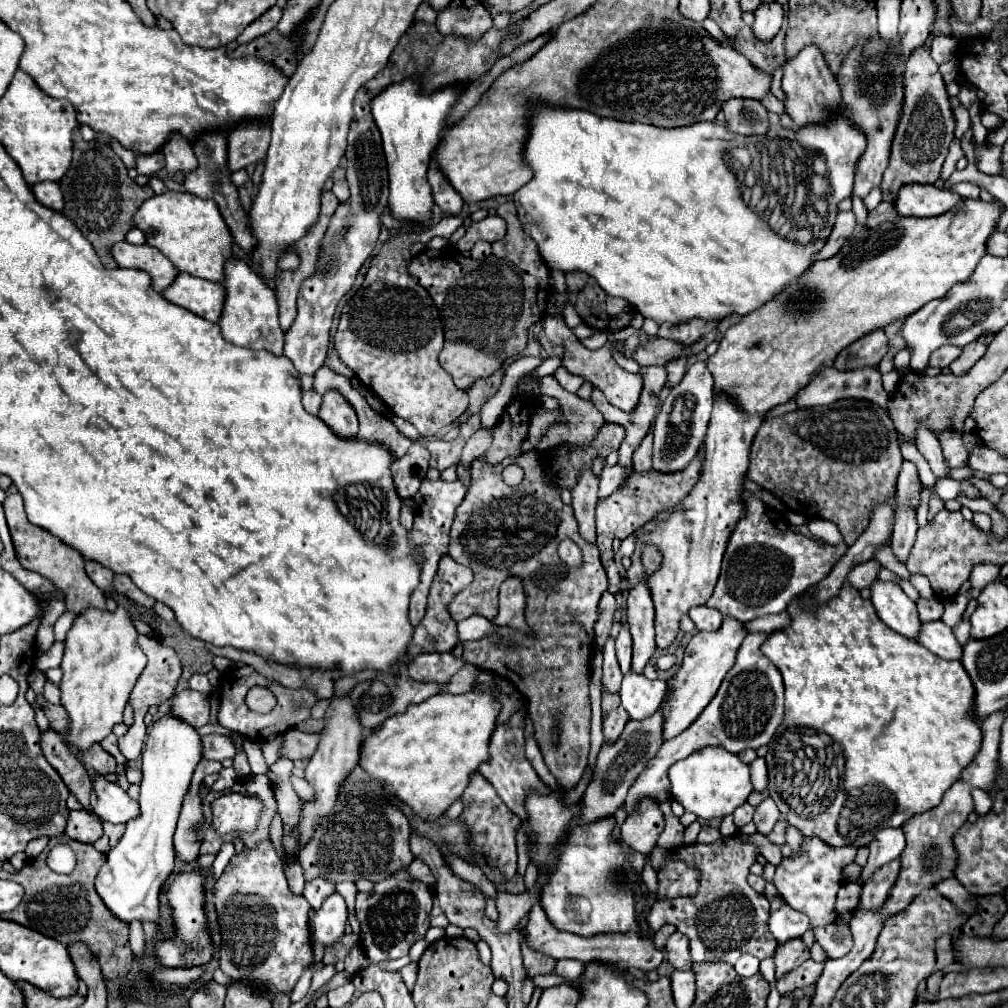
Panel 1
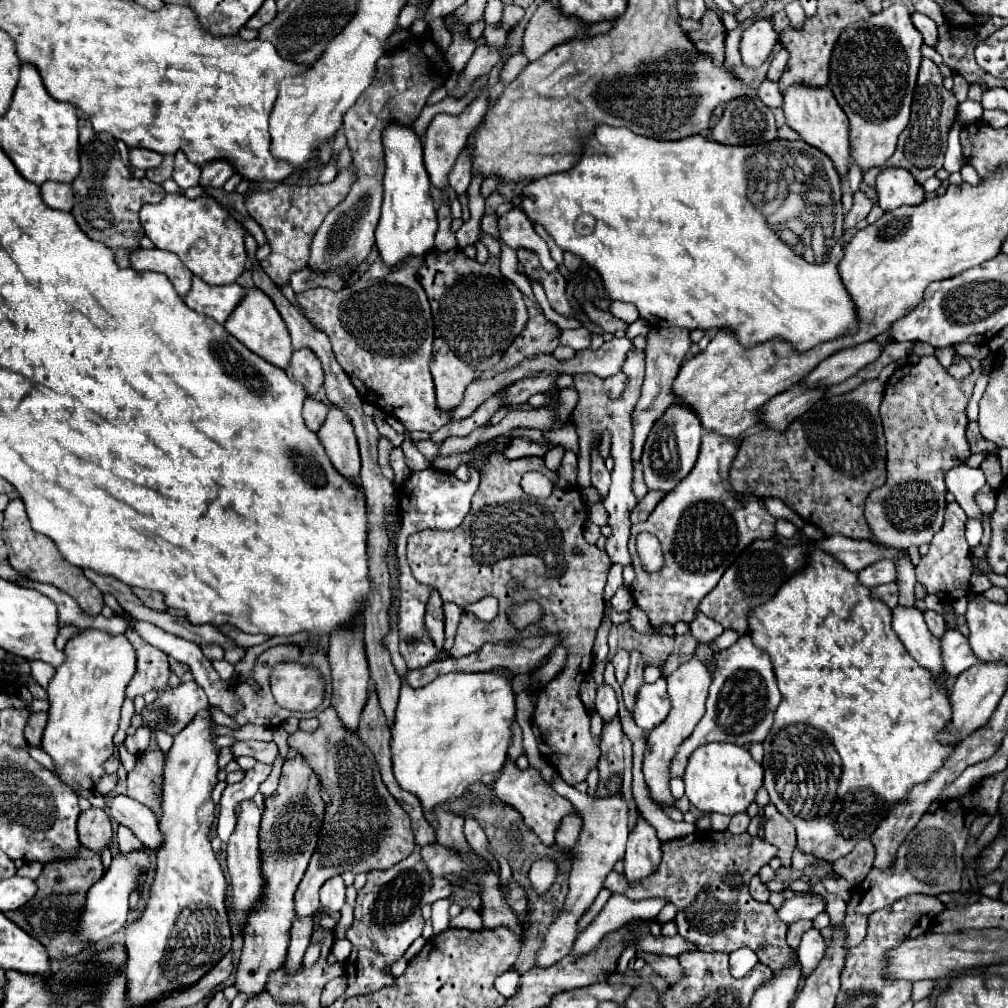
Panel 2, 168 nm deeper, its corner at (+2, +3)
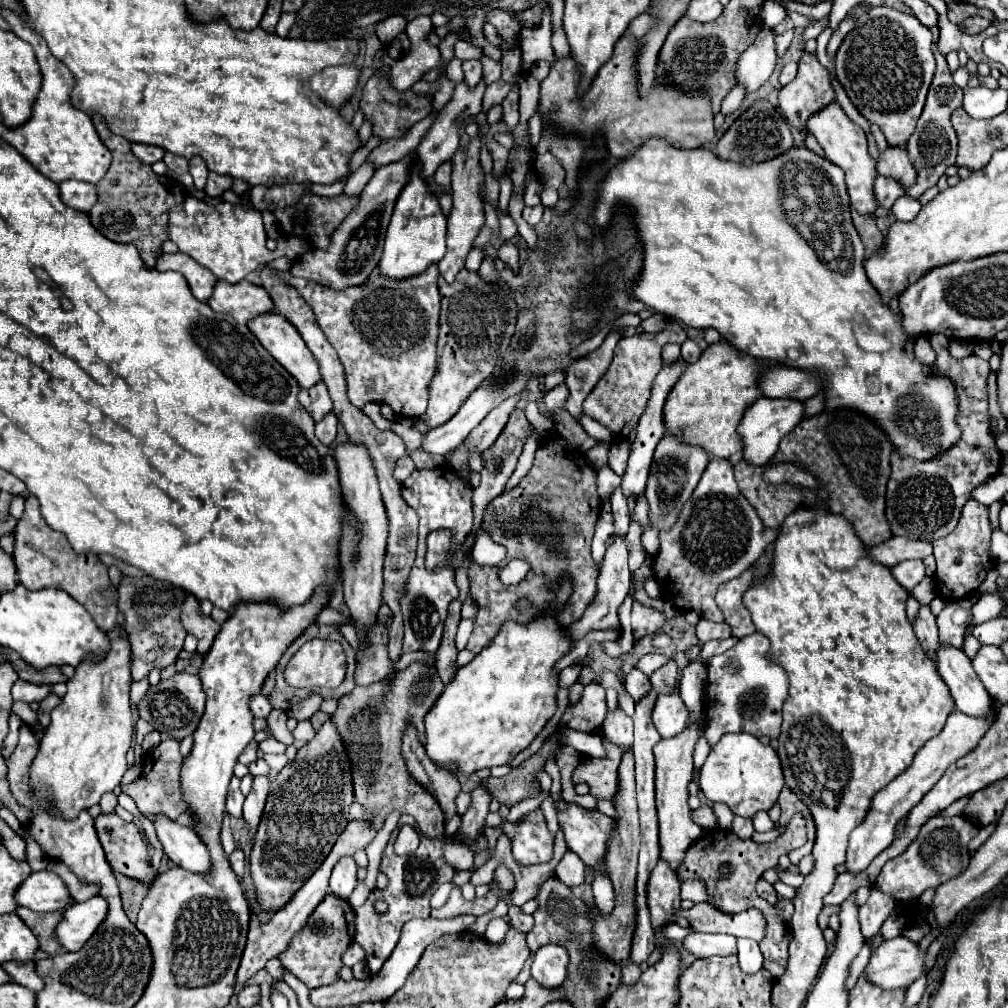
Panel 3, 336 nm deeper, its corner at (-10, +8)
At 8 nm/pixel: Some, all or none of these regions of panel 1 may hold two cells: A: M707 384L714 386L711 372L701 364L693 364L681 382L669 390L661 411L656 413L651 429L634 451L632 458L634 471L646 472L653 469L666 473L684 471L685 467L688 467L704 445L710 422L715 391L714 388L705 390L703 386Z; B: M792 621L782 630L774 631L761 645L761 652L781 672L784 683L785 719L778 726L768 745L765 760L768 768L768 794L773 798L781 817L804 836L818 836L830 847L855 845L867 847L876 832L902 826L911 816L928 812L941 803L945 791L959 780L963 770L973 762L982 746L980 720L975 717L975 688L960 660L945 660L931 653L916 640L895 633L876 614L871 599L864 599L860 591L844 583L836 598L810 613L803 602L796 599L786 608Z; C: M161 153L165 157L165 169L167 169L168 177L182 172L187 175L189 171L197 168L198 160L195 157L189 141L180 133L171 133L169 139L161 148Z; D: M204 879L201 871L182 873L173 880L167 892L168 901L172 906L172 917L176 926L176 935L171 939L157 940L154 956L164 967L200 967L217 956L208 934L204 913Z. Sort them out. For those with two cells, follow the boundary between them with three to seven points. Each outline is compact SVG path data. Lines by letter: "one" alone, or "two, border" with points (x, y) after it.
A: two, border (651, 428), (653, 435), (651, 448), (652, 468)
B: one
C: one
D: one

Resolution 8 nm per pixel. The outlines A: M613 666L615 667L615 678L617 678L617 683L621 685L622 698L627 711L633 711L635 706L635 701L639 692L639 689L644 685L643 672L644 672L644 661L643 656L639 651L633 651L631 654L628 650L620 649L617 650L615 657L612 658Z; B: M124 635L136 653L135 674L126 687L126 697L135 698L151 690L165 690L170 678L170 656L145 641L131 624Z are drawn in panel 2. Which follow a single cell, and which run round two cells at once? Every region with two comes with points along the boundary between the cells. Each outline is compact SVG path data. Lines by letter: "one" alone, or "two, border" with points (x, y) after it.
A: two, border (630, 654), (627, 674), (622, 684)
B: one

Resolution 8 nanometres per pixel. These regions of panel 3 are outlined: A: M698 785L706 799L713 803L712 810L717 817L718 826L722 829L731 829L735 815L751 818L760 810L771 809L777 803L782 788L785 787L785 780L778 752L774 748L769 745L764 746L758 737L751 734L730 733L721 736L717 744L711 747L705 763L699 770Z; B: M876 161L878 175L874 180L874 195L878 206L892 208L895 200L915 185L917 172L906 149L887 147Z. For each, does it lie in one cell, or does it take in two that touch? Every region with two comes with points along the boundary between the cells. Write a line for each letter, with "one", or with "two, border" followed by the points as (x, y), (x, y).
A: two, border (713, 803), (720, 801), (735, 814)
B: two, border (878, 175), (896, 180), (906, 191)

